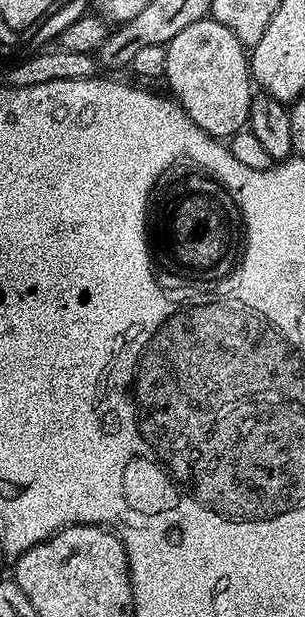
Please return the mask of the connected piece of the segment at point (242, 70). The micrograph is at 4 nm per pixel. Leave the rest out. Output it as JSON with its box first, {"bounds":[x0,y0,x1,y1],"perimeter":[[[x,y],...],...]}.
{"bounds":[163,19,255,139],"perimeter":[[[206,19],[203,21],[196,21],[191,23],[191,27],[183,27],[183,31],[179,31],[179,35],[175,35],[175,39],[171,39],[168,45],[165,46],[165,54],[167,55],[167,67],[165,68],[165,76],[163,78],[164,84],[169,84],[168,92],[172,94],[181,110],[187,114],[196,124],[203,130],[203,132],[209,134],[210,137],[218,139],[230,139],[237,132],[244,130],[249,124],[249,107],[253,102],[255,96],[255,85],[251,80],[251,70],[249,68],[249,57],[247,56],[246,46],[239,43],[239,39],[235,39],[235,35],[231,35],[231,31],[227,31],[227,27],[223,27],[223,23],[212,19]]]}

